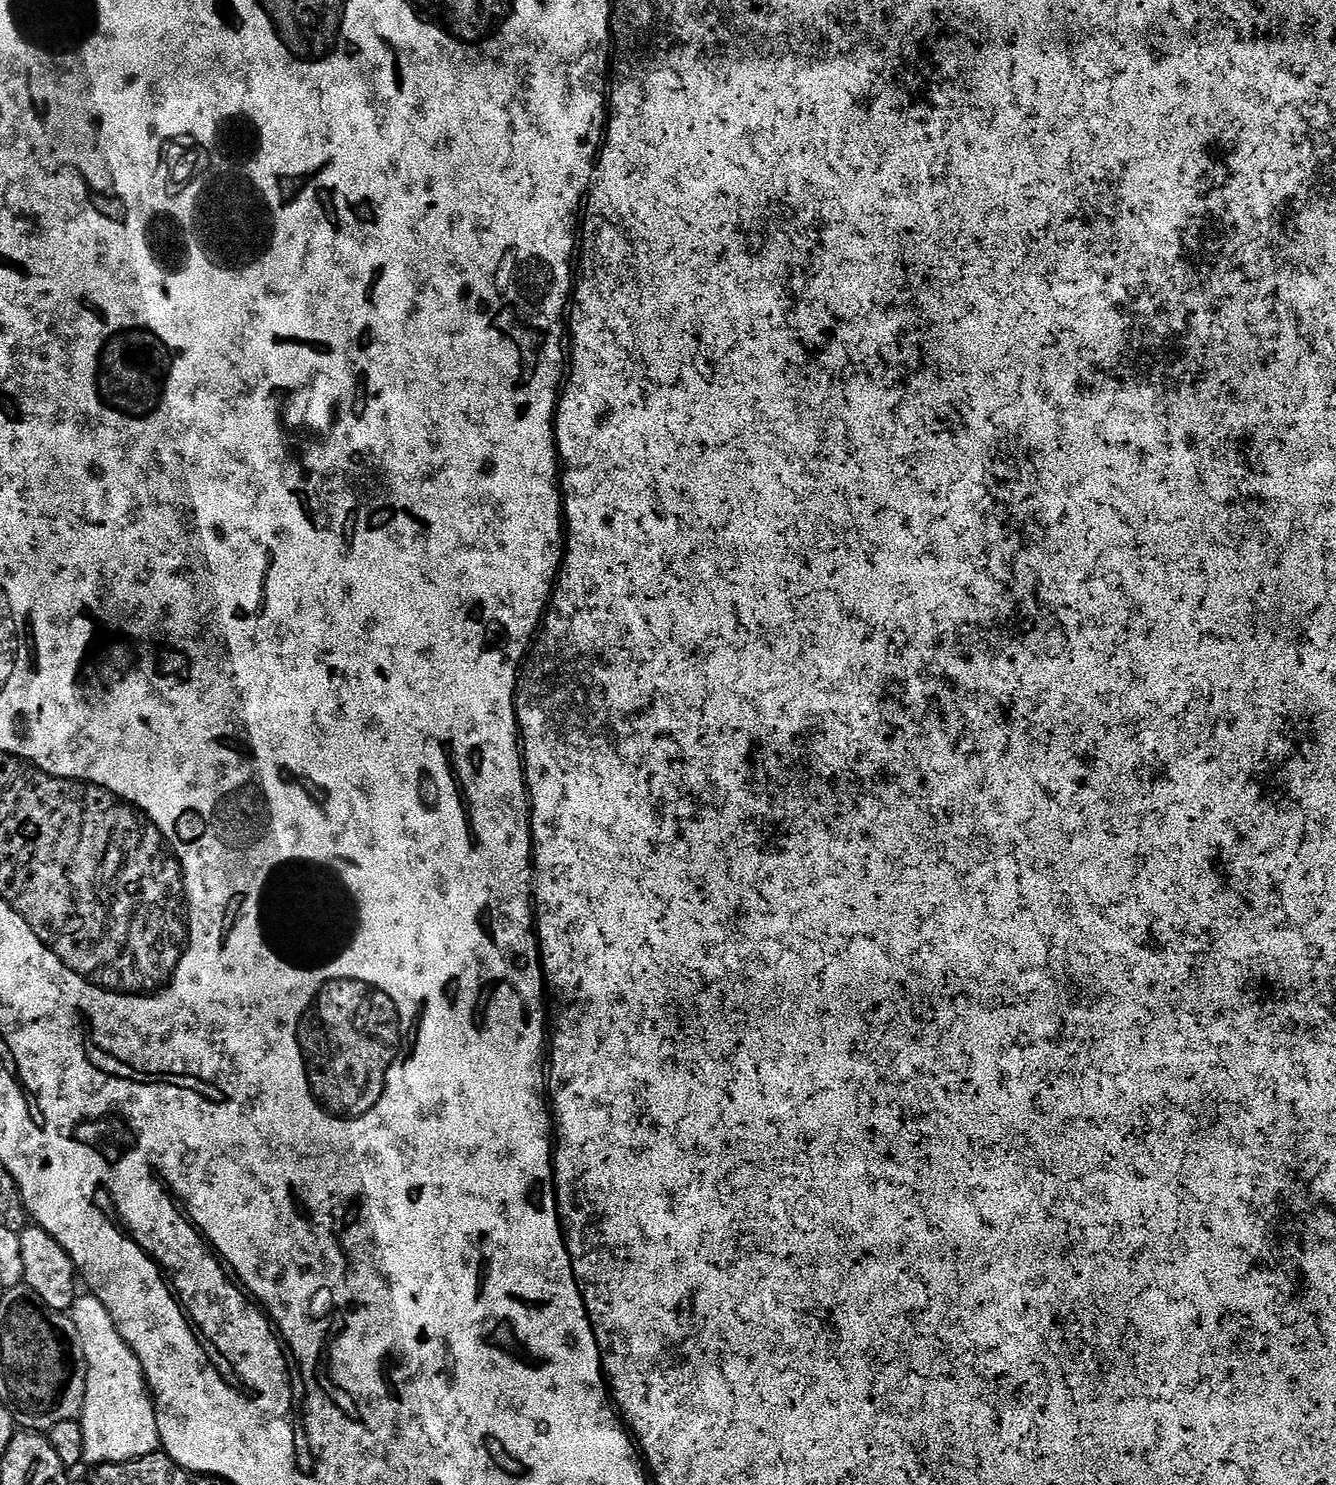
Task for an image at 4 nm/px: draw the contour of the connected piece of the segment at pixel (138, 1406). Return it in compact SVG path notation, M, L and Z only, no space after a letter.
M84 1294L72 1305L70 1313L78 1334L82 1337L82 1346L88 1363L88 1377L86 1378L86 1398L84 1410L80 1413L80 1425L84 1435L84 1458L89 1465L117 1464L127 1460L137 1460L157 1451L161 1447L156 1421L156 1406L148 1391L148 1384L144 1381L144 1371L130 1346L118 1334L114 1326L114 1318L98 1302L98 1298L91 1294Z

